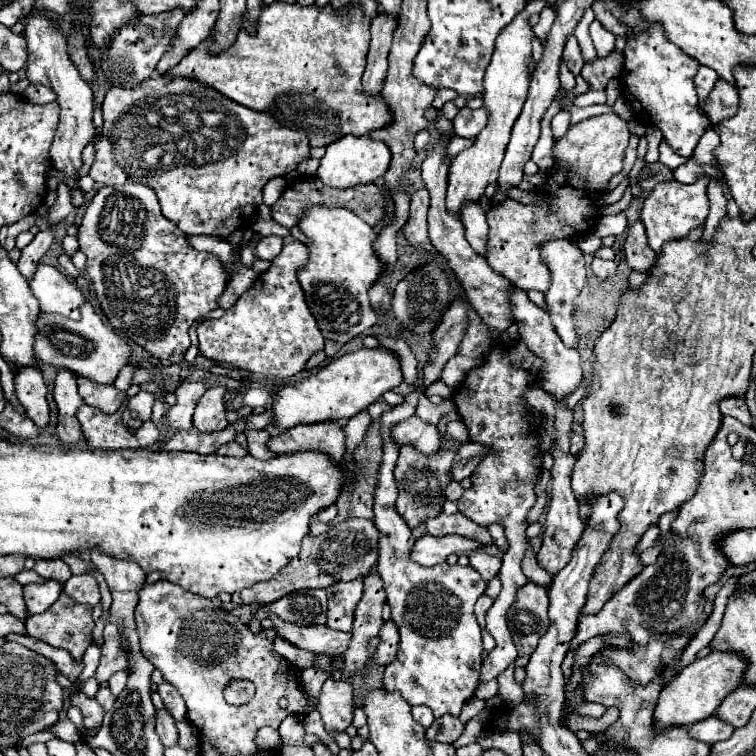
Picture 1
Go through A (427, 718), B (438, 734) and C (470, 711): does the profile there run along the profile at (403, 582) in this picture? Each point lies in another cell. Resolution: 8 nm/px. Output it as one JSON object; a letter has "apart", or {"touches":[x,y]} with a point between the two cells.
{"A":{"touches":[427,707]},"B":{"touches":[447,714]},"C":{"touches":[464,705]}}

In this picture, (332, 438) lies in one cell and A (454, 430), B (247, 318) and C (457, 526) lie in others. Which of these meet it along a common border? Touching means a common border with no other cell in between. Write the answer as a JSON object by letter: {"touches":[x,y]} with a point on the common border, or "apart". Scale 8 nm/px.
{"A":"apart","B":"apart","C":"apart"}

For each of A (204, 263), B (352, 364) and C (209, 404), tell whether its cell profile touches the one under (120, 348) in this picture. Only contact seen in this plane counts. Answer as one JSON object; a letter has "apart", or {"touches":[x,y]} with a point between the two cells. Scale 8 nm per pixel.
{"A":{"touches":[112,327]},"B":"apart","C":"apart"}

